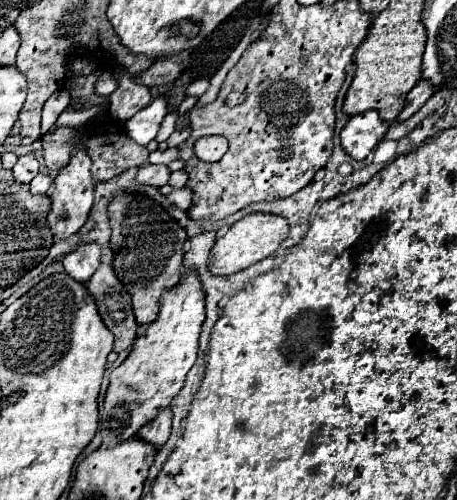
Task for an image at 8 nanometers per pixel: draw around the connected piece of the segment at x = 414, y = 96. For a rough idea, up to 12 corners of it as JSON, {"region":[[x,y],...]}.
{"region":[[420,80],[406,96],[398,120],[410,118],[430,96],[434,84]]}

